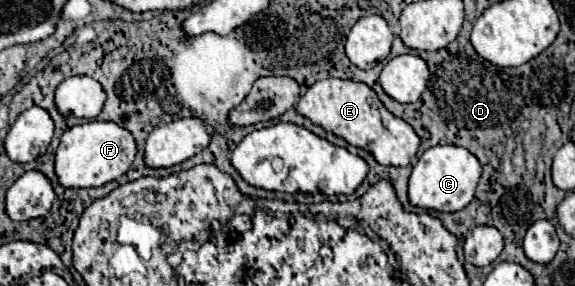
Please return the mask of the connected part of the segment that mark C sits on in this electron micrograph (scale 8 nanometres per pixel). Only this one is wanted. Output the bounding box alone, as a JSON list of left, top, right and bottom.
[408,145,482,213]

